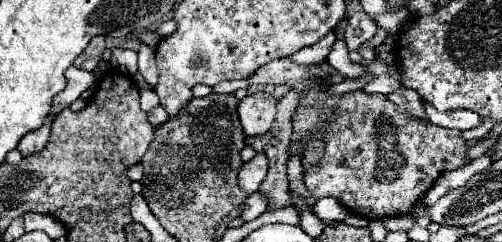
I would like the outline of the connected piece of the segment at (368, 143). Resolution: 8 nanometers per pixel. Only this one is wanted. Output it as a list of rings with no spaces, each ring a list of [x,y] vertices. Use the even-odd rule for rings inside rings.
[[[280,58],[280,60],[268,62],[266,66],[262,66],[250,78],[230,80],[230,82],[226,80],[226,82],[216,84],[214,92],[216,94],[232,94],[238,88],[248,88],[248,86],[256,86],[256,84],[260,84],[264,88],[276,86],[276,84],[292,86],[300,94],[302,102],[298,104],[296,118],[292,120],[292,138],[290,138],[290,146],[288,146],[288,156],[298,156],[302,160],[308,144],[314,138],[318,138],[320,132],[324,130],[326,132],[322,136],[324,154],[322,154],[322,158],[318,160],[316,166],[306,168],[304,182],[316,198],[324,198],[324,196],[338,198],[352,214],[362,216],[366,220],[380,220],[380,218],[406,214],[416,202],[422,200],[422,196],[432,188],[434,180],[438,180],[440,174],[444,174],[446,170],[456,170],[460,166],[470,164],[470,162],[466,162],[468,146],[462,140],[458,130],[448,130],[448,128],[440,128],[440,126],[434,126],[434,124],[418,122],[410,116],[402,114],[382,94],[366,94],[364,90],[352,90],[352,92],[346,92],[346,94],[330,96],[328,94],[328,84],[320,84],[318,80],[332,78],[332,72],[334,70],[330,68],[330,64],[300,66],[300,64],[294,64],[290,58]]]

